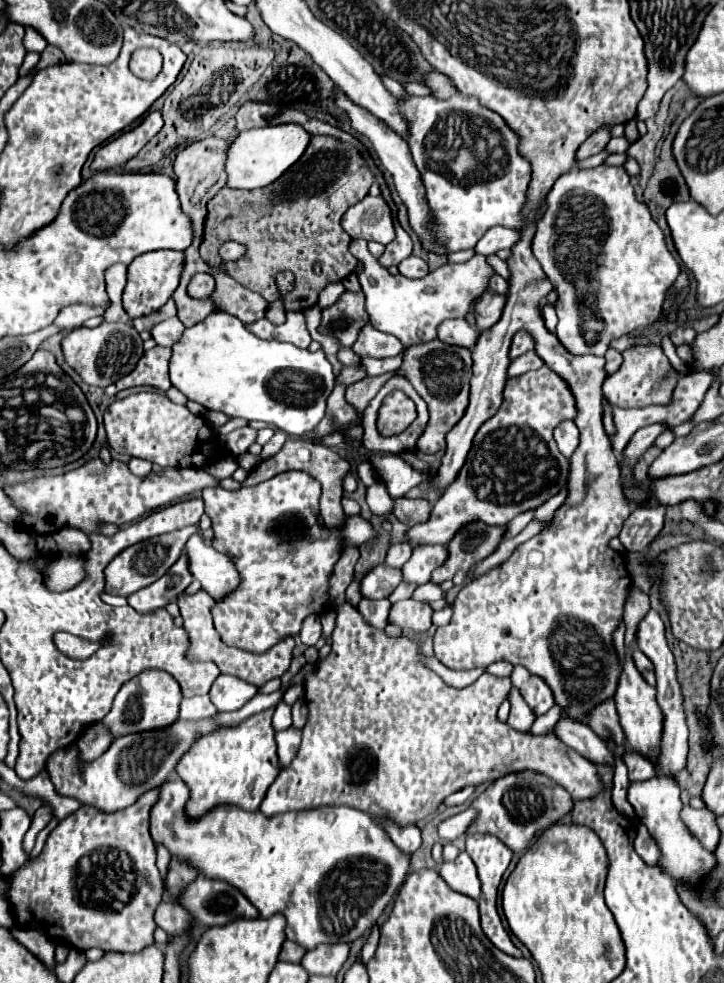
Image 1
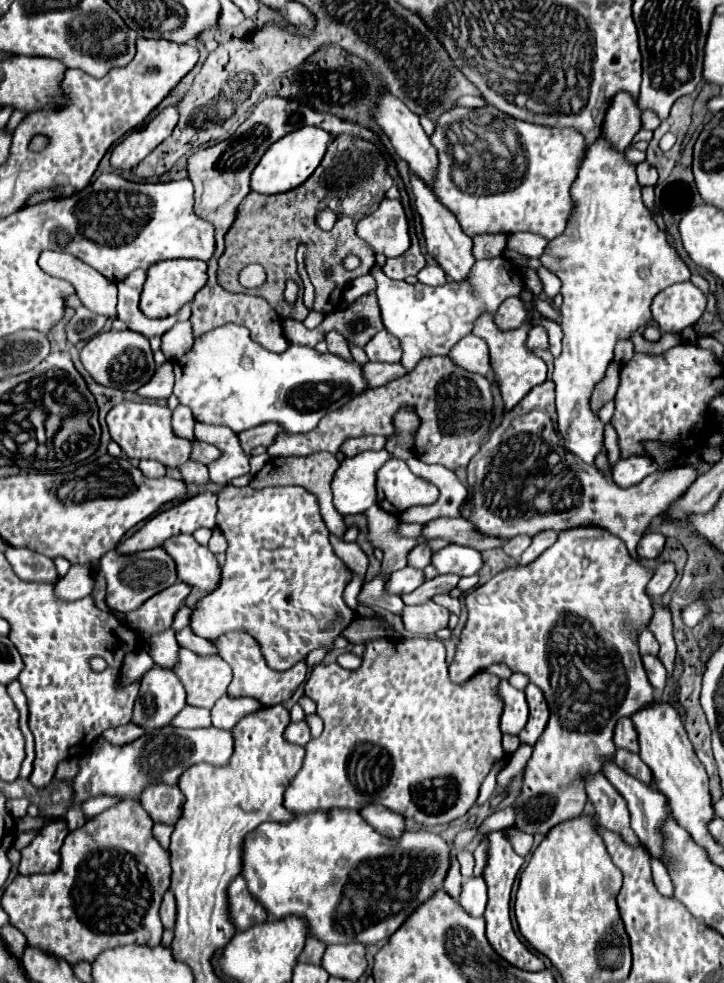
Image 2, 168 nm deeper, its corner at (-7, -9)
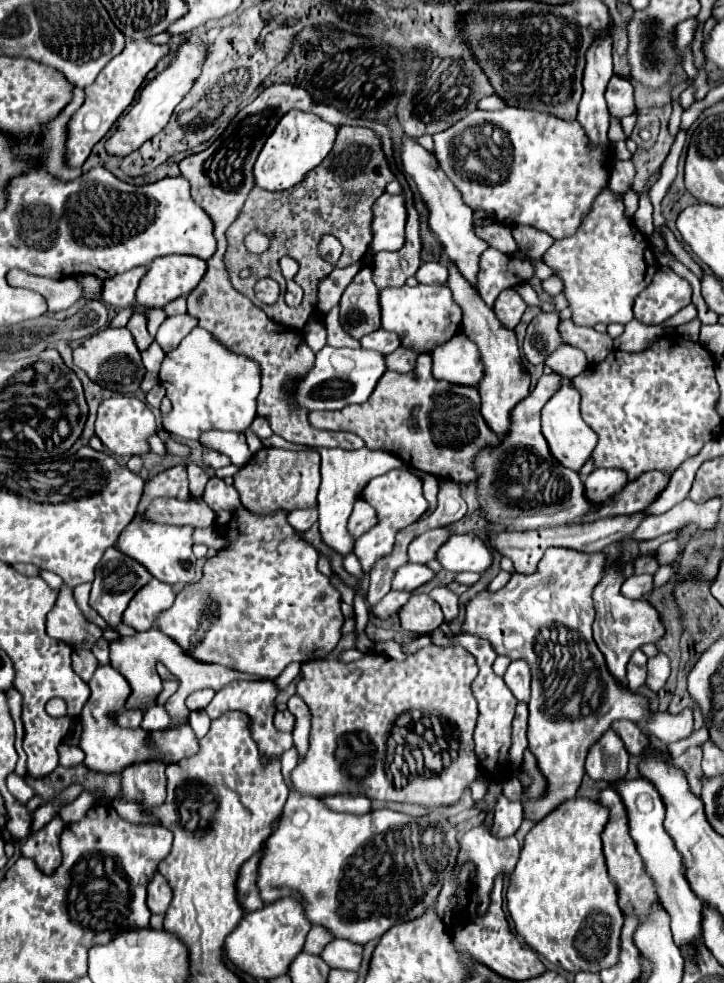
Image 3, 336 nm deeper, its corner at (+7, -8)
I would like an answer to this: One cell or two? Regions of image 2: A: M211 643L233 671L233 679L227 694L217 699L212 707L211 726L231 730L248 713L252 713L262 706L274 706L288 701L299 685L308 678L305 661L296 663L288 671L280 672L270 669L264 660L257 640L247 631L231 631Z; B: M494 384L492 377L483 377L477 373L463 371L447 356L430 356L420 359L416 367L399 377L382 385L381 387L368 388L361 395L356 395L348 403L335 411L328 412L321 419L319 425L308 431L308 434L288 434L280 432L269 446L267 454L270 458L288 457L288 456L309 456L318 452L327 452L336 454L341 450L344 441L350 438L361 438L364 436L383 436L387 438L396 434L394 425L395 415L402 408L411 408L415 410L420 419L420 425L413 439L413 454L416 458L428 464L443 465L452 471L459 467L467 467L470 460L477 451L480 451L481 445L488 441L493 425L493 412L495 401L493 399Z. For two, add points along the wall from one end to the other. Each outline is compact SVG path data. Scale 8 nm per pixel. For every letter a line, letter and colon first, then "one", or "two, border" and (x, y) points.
A: two, border (227, 694), (235, 697), (250, 696), (262, 705)
B: one

